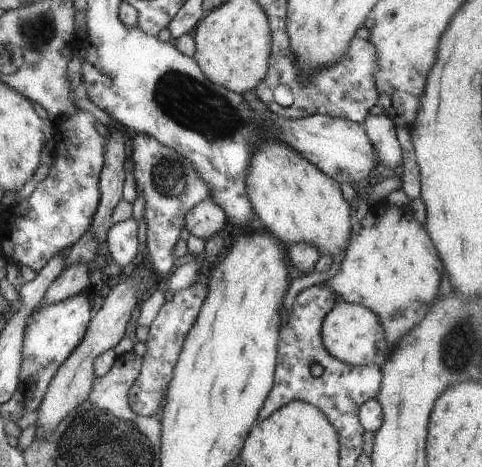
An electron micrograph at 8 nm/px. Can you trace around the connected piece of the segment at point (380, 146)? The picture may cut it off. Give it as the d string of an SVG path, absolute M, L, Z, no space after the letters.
M385 115L367 116L362 127L376 153L376 163L397 171L401 163L402 151L392 121Z

